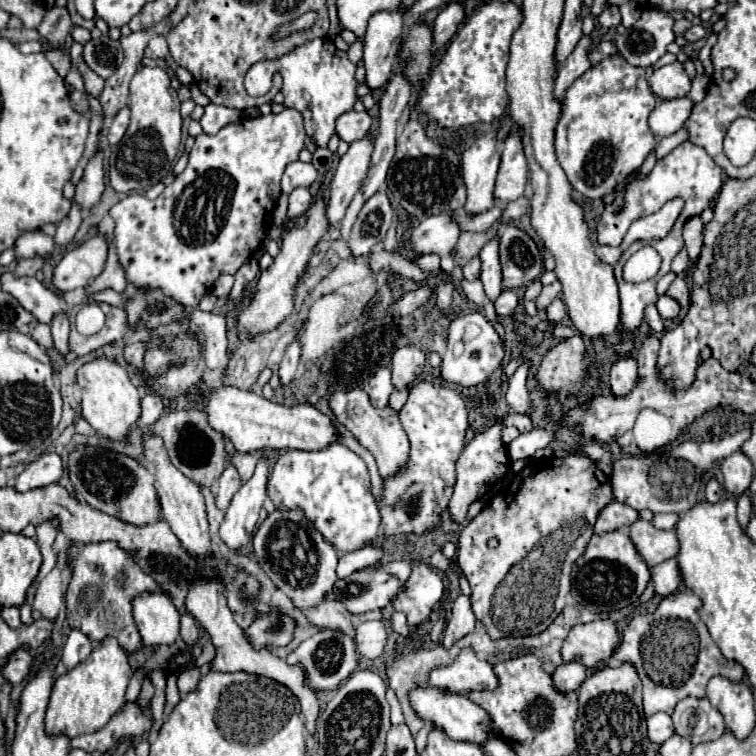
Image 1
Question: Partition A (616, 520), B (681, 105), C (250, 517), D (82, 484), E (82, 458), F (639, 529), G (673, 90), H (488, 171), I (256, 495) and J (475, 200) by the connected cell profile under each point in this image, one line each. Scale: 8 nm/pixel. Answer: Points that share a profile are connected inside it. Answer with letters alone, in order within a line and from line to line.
A
B
C I
D E
F
G
H J

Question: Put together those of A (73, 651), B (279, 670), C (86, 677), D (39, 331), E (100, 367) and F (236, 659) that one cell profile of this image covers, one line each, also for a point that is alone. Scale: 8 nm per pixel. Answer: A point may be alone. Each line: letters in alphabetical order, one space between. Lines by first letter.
A
B F
C
D
E

